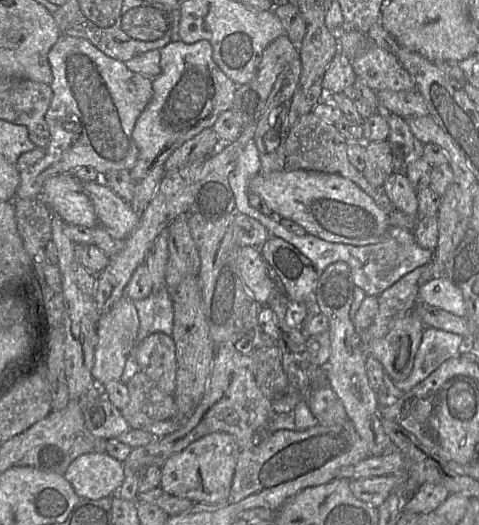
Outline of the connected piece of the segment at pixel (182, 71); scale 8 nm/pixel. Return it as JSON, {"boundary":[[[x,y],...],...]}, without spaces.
{"boundary":[[[181,40],[169,42],[160,50],[161,73],[152,79],[153,96],[138,117],[132,137],[138,148],[138,158],[130,170],[132,181],[137,184],[157,166],[164,165],[169,156],[187,140],[205,128],[213,126],[219,115],[232,107],[237,85],[229,79],[213,60],[212,46],[207,40],[186,44]]]}

